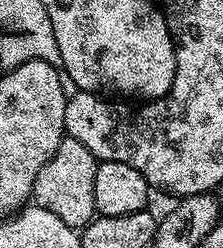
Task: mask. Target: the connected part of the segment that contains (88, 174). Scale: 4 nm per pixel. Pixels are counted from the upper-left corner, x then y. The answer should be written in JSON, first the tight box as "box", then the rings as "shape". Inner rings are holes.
{"box":[32,136,98,230],"shape":[[[64,136],[50,163],[46,163],[46,167],[38,171],[38,179],[34,179],[32,201],[38,207],[58,215],[58,219],[62,219],[62,223],[66,223],[71,229],[83,230],[97,216],[94,203],[94,175],[97,164],[98,158],[86,147],[82,147],[78,139]]]}

